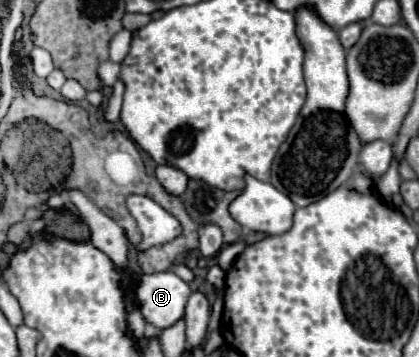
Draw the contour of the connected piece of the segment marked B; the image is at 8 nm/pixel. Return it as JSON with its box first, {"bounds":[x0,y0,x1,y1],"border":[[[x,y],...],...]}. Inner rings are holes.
{"bounds":[135,271,191,329],"border":[[[173,271],[145,275],[135,283],[135,303],[147,323],[155,329],[167,329],[183,317],[191,287]]]}

